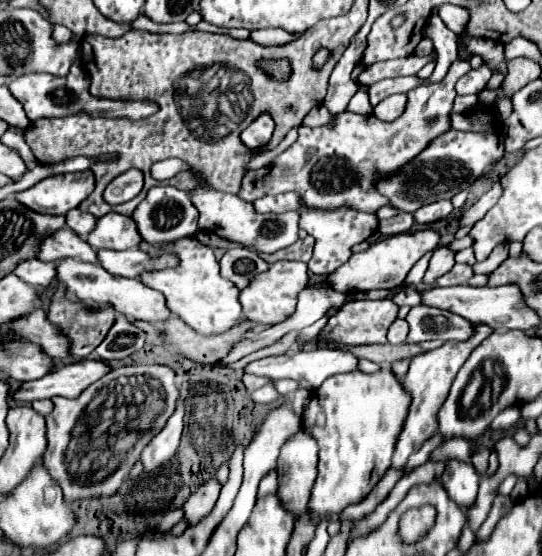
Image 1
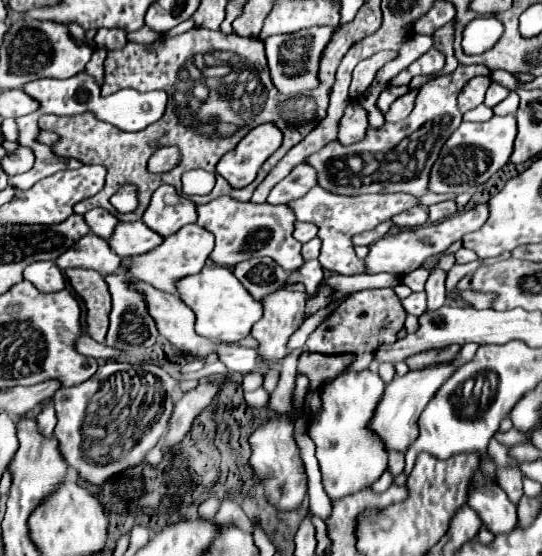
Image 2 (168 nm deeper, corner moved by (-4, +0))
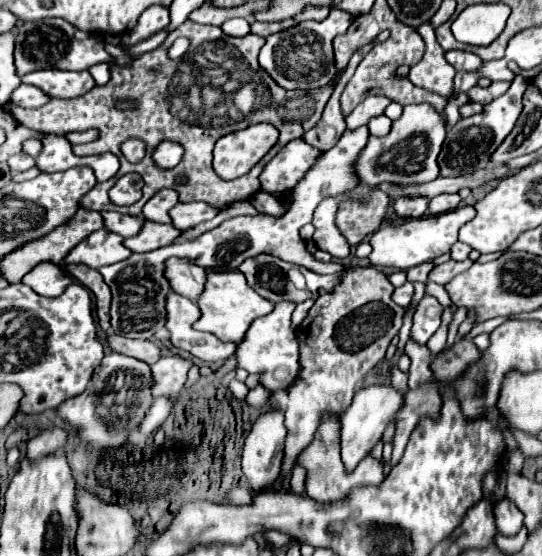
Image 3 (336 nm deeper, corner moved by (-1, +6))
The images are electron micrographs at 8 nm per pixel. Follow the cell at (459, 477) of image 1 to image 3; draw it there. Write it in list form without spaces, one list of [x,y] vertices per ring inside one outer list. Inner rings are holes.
[[[506,498],[500,500],[496,504],[496,526],[498,526],[498,532],[502,532],[504,536],[514,536],[520,528],[522,528],[522,522],[524,522],[524,514],[516,508],[516,504],[508,502]]]

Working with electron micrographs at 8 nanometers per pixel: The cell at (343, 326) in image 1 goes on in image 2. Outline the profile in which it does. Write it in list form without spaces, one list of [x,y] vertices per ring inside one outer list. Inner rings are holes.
[[[393,288],[383,290],[363,290],[353,296],[349,296],[307,340],[307,350],[321,352],[321,354],[355,354],[355,362],[349,370],[365,370],[371,360],[373,352],[379,344],[391,344],[397,340],[397,332],[403,328],[405,322],[405,308],[401,306],[401,300],[393,292]]]

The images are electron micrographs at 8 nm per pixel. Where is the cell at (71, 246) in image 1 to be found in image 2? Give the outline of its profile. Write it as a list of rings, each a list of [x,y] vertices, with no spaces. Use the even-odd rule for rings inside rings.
[[[85,234],[79,238],[67,252],[63,252],[55,264],[61,270],[67,268],[91,268],[105,274],[113,274],[121,266],[121,258],[111,252],[107,240],[95,236],[95,234]]]

